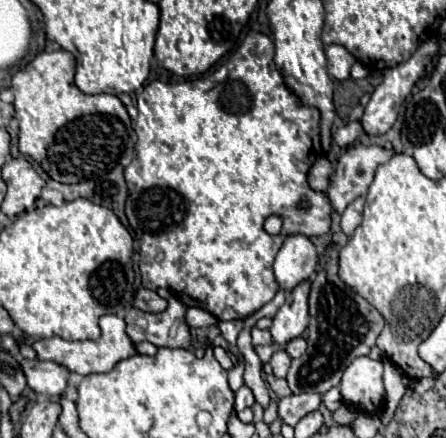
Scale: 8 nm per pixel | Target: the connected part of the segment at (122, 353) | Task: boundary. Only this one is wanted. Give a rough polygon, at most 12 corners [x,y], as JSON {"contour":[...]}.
{"contour":[[100,319],[94,341],[38,339],[40,359],[78,375],[108,373],[136,355],[124,319]]}

